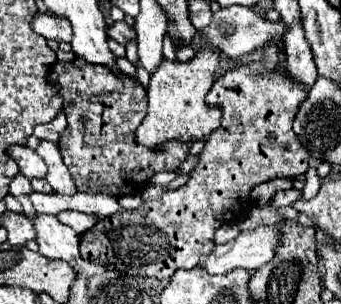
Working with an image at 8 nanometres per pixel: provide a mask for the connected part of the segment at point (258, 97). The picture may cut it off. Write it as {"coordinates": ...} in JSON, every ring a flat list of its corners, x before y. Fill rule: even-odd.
{"coordinates":[[274,40,266,42,262,46,262,60,240,62,224,76,220,76,206,94,206,102,210,106,222,108,222,124,214,134,208,136,206,146,200,152,200,164,190,174,190,180,178,190,170,190,154,202,144,202,136,210,124,210,120,214,98,220,88,232,80,234,82,258,100,260,102,264,110,264,116,270,126,270,132,276,150,276,160,280,168,280,178,268,198,266,202,256,208,256,214,250,214,230,240,218,240,210,244,208,248,194,256,184,278,176,294,178,296,174,304,174,308,170,310,154,302,148,298,136,292,130,292,120,306,96,308,90,286,70,284,50]]}

